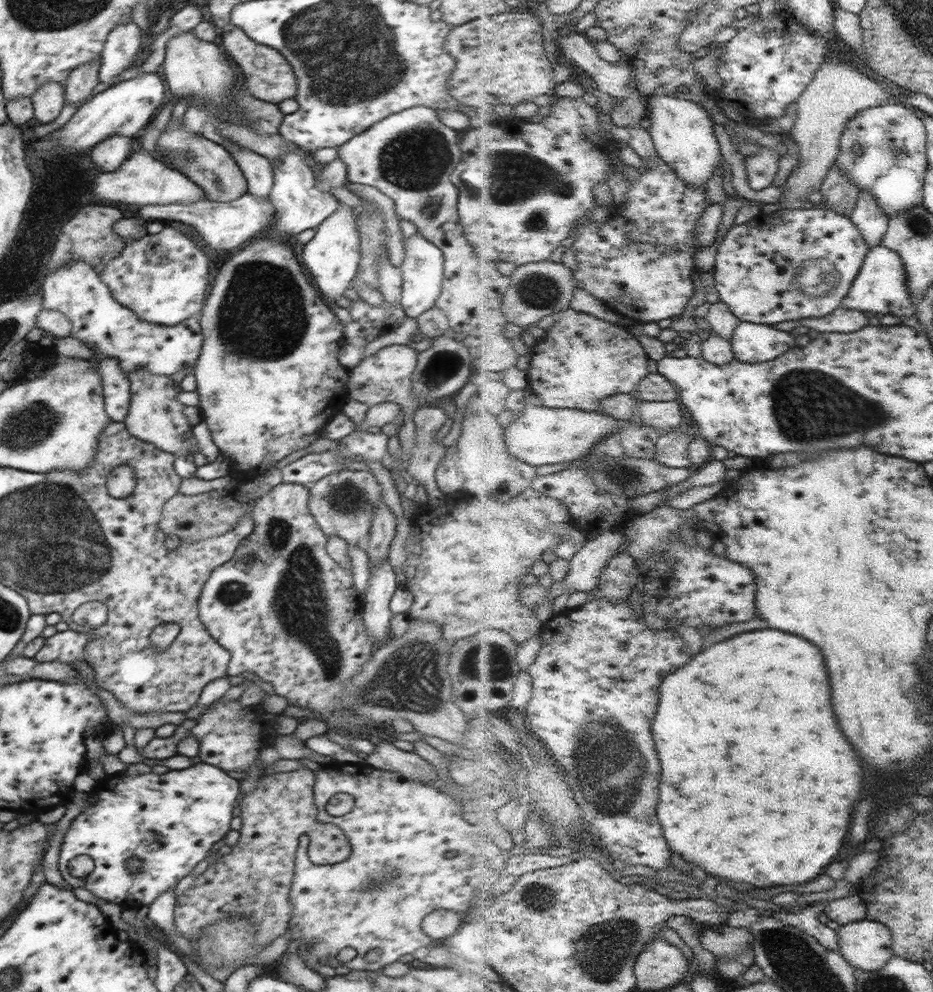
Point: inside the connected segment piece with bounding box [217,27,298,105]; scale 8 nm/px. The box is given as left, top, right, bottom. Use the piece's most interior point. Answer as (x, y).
(267, 75)

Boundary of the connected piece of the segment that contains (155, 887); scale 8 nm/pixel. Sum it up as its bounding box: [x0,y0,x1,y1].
[59,763,240,907]

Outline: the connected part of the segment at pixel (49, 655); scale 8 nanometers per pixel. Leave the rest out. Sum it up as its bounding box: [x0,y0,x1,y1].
[33,630,92,665]

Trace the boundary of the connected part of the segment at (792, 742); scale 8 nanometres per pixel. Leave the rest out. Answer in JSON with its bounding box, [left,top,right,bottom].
[653,630,864,888]

